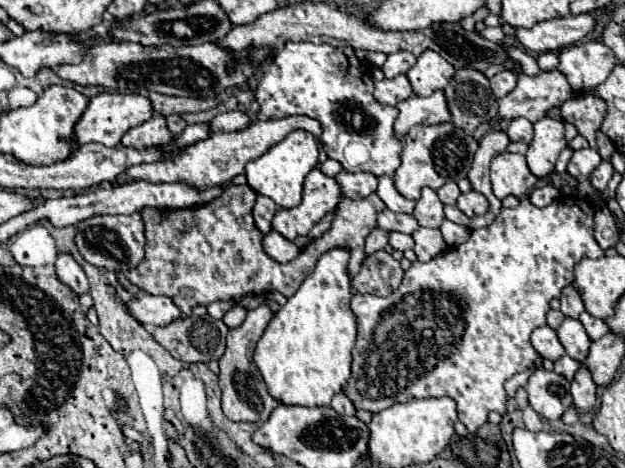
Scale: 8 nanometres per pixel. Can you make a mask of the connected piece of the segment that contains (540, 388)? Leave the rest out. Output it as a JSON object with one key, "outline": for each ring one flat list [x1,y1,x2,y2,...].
{"outline":[[543,367,535,369,525,389,529,393,529,405,547,421,559,419,571,407,569,379,555,371]]}

